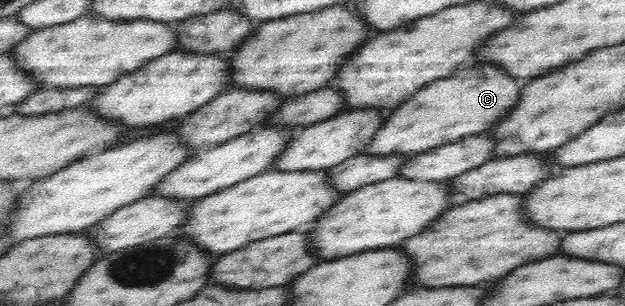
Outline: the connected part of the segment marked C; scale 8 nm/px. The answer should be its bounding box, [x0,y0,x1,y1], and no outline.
[360,64,522,155]

